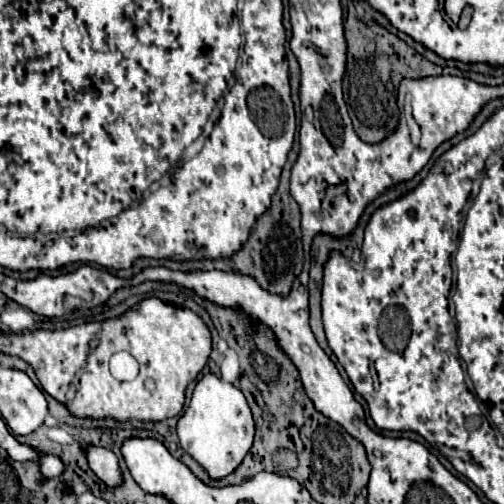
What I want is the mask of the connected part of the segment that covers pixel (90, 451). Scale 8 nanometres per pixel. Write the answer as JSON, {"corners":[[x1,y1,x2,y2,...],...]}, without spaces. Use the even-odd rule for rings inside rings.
{"corners":[[87,446,85,448,87,454,87,462,89,468,107,484,107,486,117,486,121,484,121,470,117,464,117,456,107,450,107,448,99,448,99,446]]}

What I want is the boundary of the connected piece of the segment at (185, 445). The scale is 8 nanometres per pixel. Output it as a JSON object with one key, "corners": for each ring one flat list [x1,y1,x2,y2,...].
{"corners":[[203,374,195,384,189,406,177,420,181,448,191,454,211,478,223,478,231,474,247,456,253,444,253,434,255,424,243,392,229,382,223,382,215,374]]}

